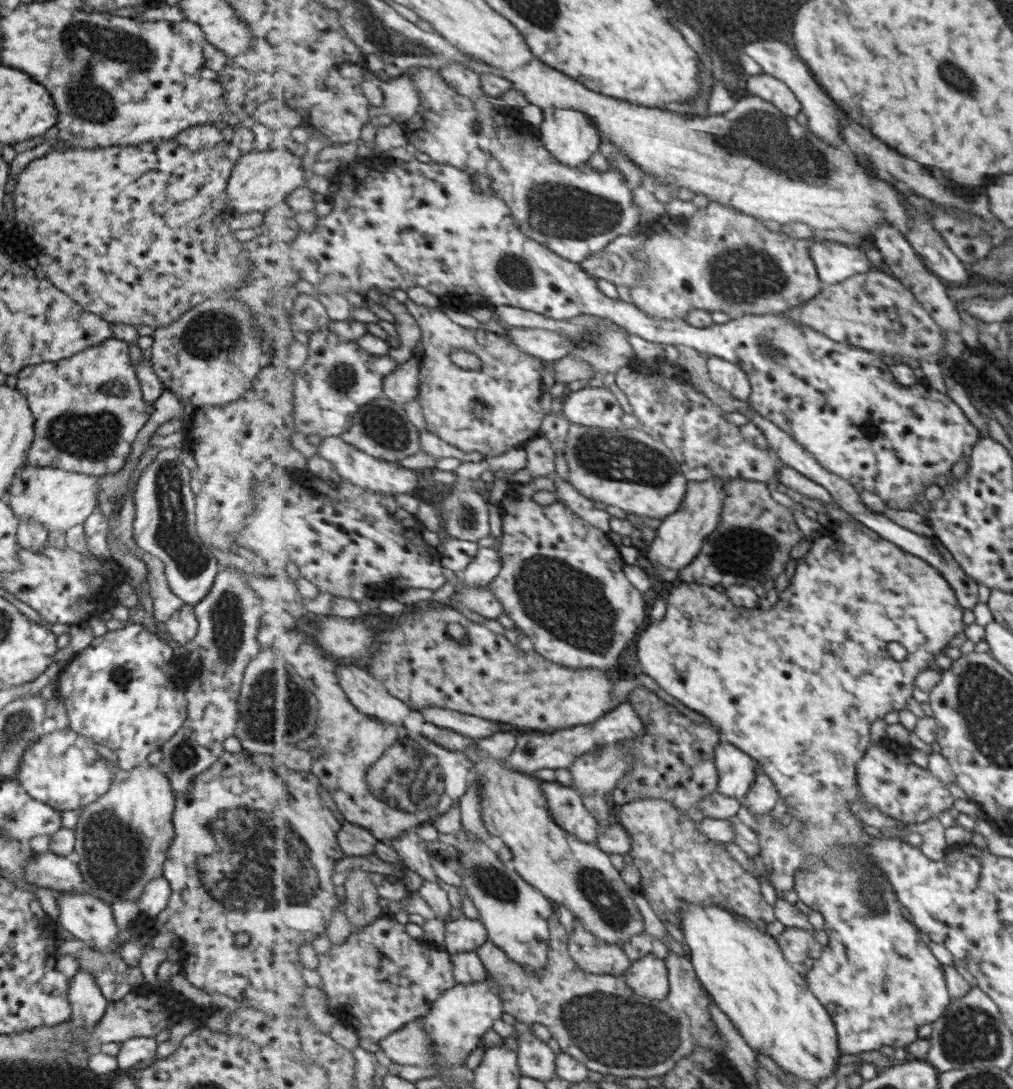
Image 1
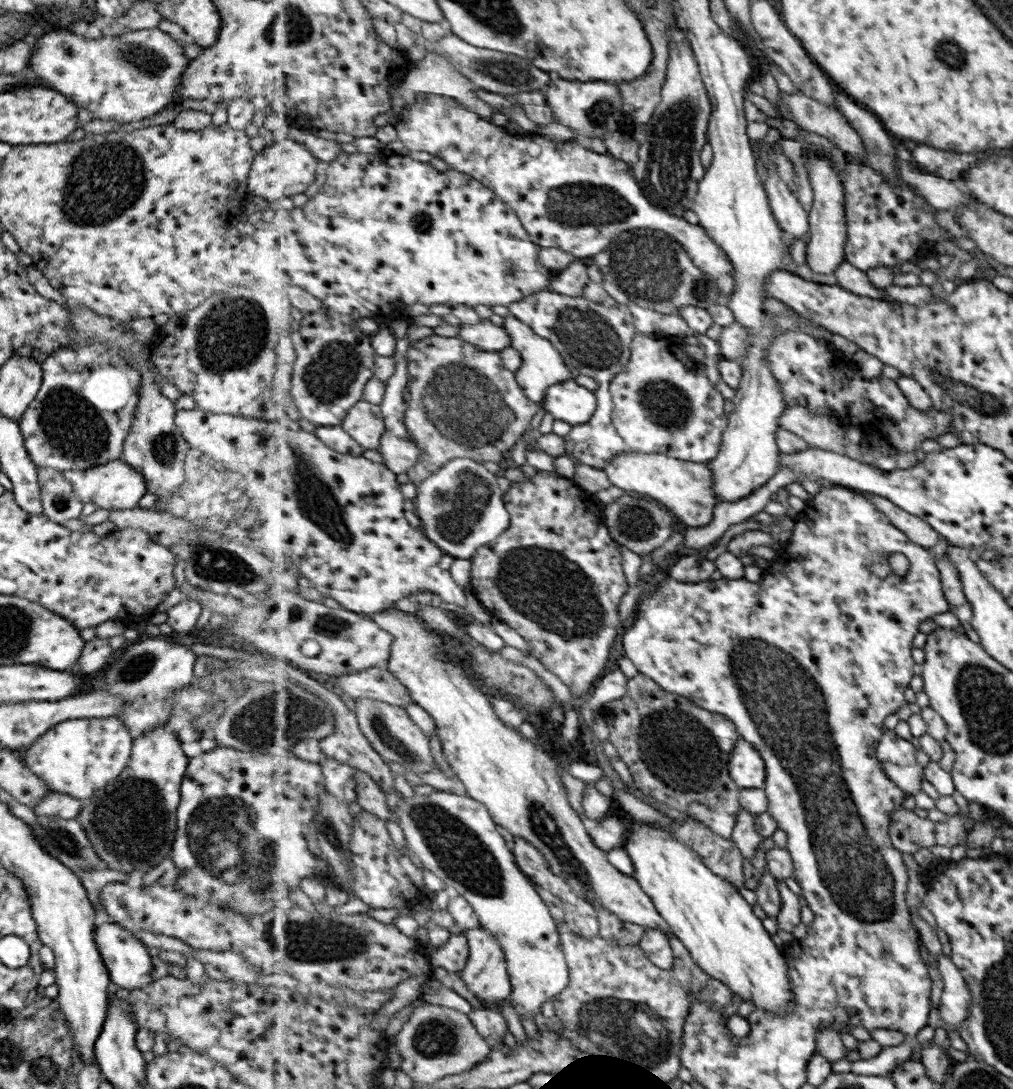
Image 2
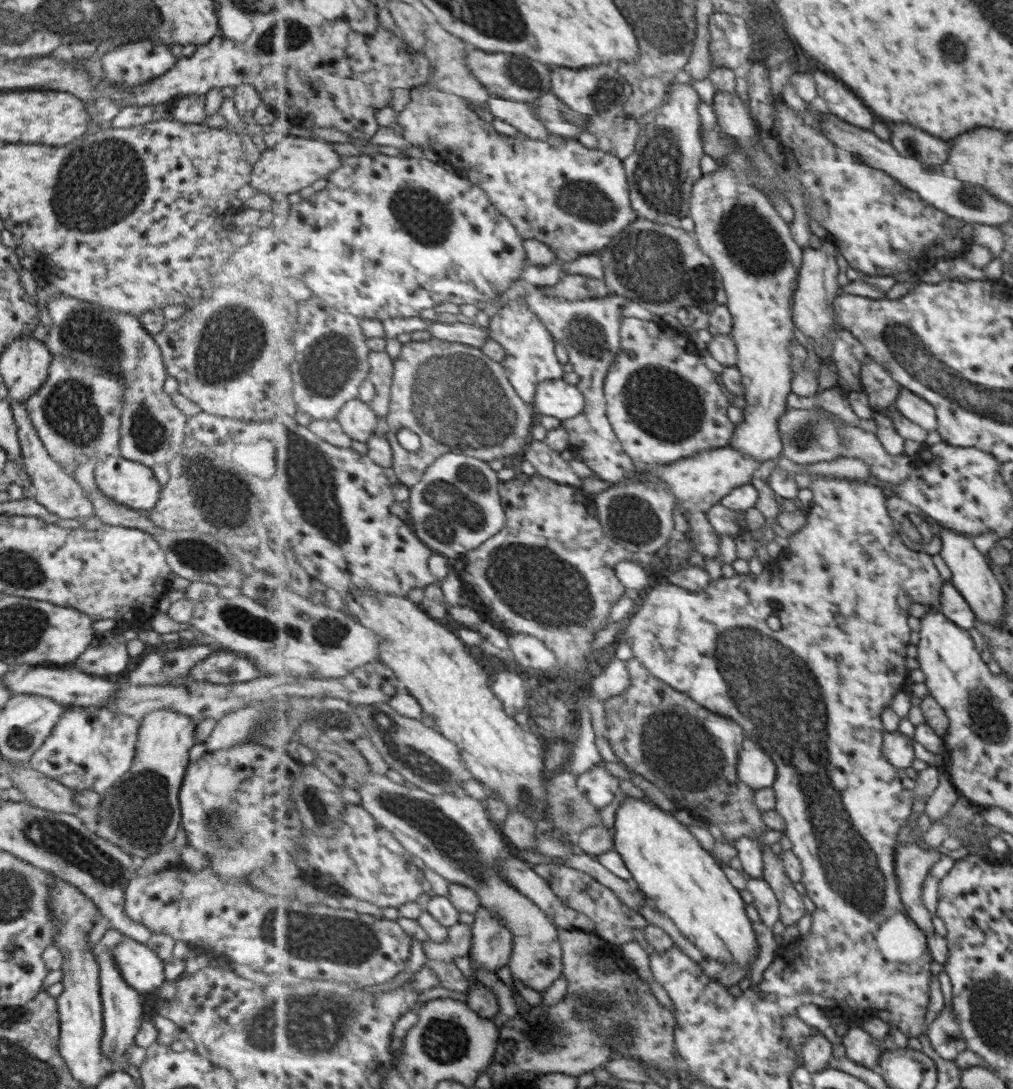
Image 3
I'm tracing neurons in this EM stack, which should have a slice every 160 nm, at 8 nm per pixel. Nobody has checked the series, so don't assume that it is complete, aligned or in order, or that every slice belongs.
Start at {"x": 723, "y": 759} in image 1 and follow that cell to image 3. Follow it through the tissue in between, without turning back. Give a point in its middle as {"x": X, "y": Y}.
{"x": 755, "y": 768}

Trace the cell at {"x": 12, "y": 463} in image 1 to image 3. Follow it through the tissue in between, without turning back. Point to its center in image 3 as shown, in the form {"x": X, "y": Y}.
{"x": 24, "y": 364}

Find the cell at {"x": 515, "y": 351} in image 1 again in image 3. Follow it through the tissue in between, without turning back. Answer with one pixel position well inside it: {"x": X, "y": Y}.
{"x": 457, "y": 399}

